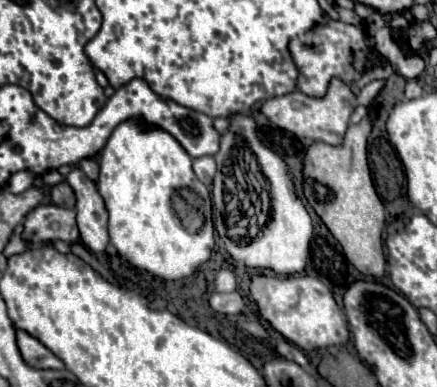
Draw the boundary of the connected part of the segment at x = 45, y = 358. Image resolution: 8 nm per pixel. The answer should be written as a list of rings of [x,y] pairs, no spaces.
[[[16,329],[18,337],[18,349],[22,353],[22,359],[34,367],[34,369],[64,369],[64,363],[50,351],[46,349],[38,339],[28,335],[22,329]]]

